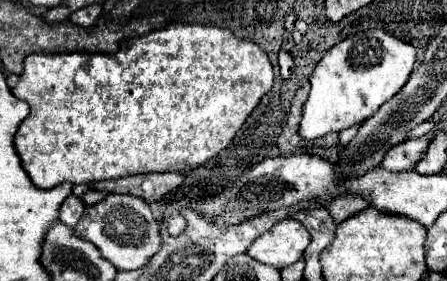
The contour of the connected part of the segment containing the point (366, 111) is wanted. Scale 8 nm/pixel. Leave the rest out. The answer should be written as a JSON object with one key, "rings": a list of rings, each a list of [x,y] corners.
{"rings":[[[366,30],[334,44],[308,76],[310,92],[302,108],[298,136],[302,140],[322,138],[328,132],[342,132],[376,114],[386,100],[402,90],[414,62],[416,48],[384,30]]]}

